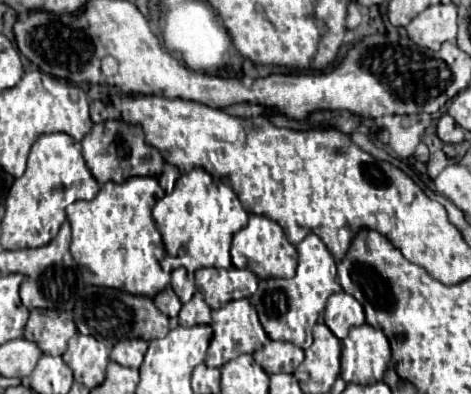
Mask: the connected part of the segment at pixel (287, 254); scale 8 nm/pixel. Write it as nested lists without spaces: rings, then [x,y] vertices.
[[[249,215],[247,227],[243,227],[235,237],[230,249],[232,264],[237,268],[248,268],[255,271],[259,279],[269,277],[285,277],[289,279],[295,275],[295,263],[297,263],[297,249],[291,245],[283,233],[283,229],[261,215]]]

